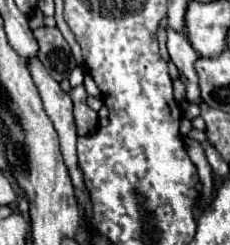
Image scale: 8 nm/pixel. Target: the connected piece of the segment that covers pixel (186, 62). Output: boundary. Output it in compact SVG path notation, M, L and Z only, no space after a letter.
M168 28L168 54L170 54L170 60L178 66L180 80L186 86L188 102L200 104L202 96L198 90L198 76L194 70L194 62L198 60L198 54L184 34L178 34L170 28Z

